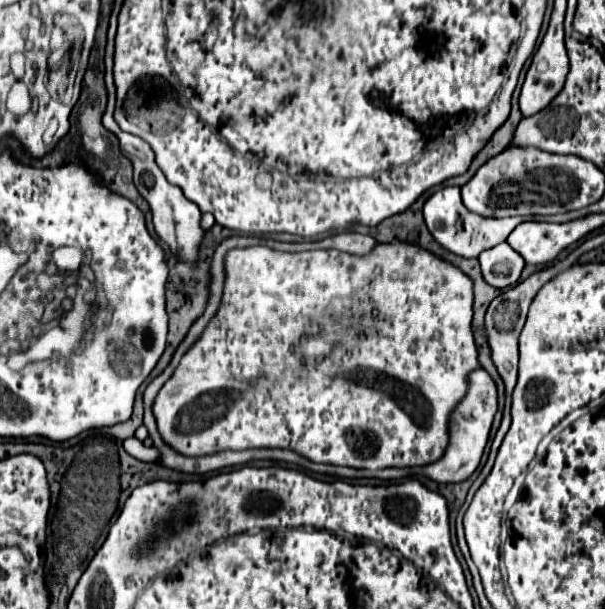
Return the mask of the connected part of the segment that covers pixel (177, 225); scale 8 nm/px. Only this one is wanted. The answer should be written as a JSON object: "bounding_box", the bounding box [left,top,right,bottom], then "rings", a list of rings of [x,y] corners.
{"bounding_box":[102,91,202,261],"rings":[[[110,91],[112,97],[106,105],[106,111],[102,115],[102,123],[108,131],[112,131],[118,139],[120,139],[120,149],[122,153],[132,161],[132,167],[134,167],[134,185],[136,189],[140,191],[140,195],[150,203],[150,209],[152,209],[152,215],[154,215],[154,229],[156,233],[160,235],[162,241],[166,241],[170,245],[170,249],[180,255],[184,261],[196,261],[198,259],[198,247],[200,247],[200,241],[202,241],[202,227],[200,227],[200,209],[196,203],[188,201],[182,193],[180,187],[168,183],[168,179],[164,177],[164,173],[160,171],[160,167],[156,165],[154,161],[154,153],[150,149],[150,145],[140,139],[140,137],[134,137],[134,135],[128,135],[124,133],[118,123],[114,121],[114,91]]]}

